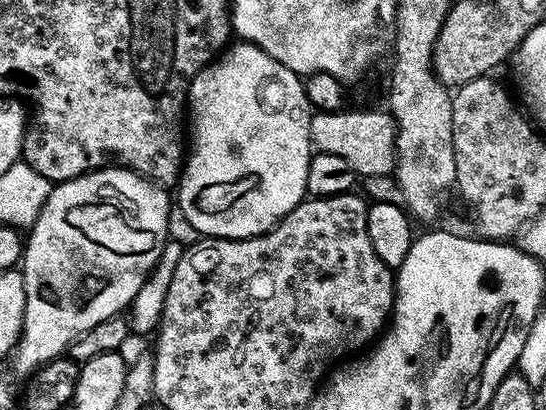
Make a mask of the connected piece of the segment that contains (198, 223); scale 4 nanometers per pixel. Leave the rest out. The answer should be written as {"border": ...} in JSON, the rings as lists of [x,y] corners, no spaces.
{"border":[[[238,41],[233,44],[234,51],[225,52],[226,59],[218,57],[209,65],[203,67],[201,75],[197,75],[194,84],[190,86],[188,100],[188,127],[194,130],[194,136],[188,139],[188,154],[184,159],[184,170],[176,184],[176,207],[182,210],[182,215],[194,227],[202,227],[201,234],[215,239],[251,239],[254,235],[262,235],[266,231],[273,231],[274,226],[295,207],[297,203],[307,198],[306,178],[308,165],[312,154],[310,139],[310,119],[312,108],[306,96],[305,86],[299,76],[291,73],[288,68],[282,67],[280,61],[268,57],[258,49],[254,43]]]}

